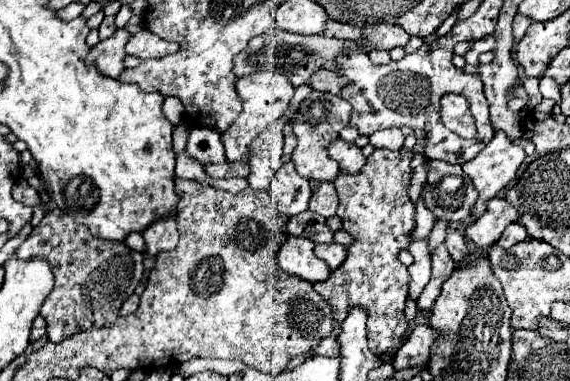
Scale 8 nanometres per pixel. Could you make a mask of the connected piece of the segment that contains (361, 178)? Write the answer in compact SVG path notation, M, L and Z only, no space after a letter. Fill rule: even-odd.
M421 137L411 151L375 149L375 153L363 165L361 173L337 175L337 215L343 223L343 229L353 237L353 243L347 245L347 259L341 263L341 267L331 271L329 279L313 285L315 291L333 307L335 315L333 333L321 339L319 347L315 347L317 355L341 355L337 335L341 331L343 319L349 315L353 307L361 307L367 311L367 341L373 355L381 357L387 351L393 351L401 345L409 327L403 315L409 273L407 267L399 263L397 255L399 251L409 247L411 231L415 229L415 205L407 193L413 173L409 163L417 153L425 157L425 145L427 139Z

